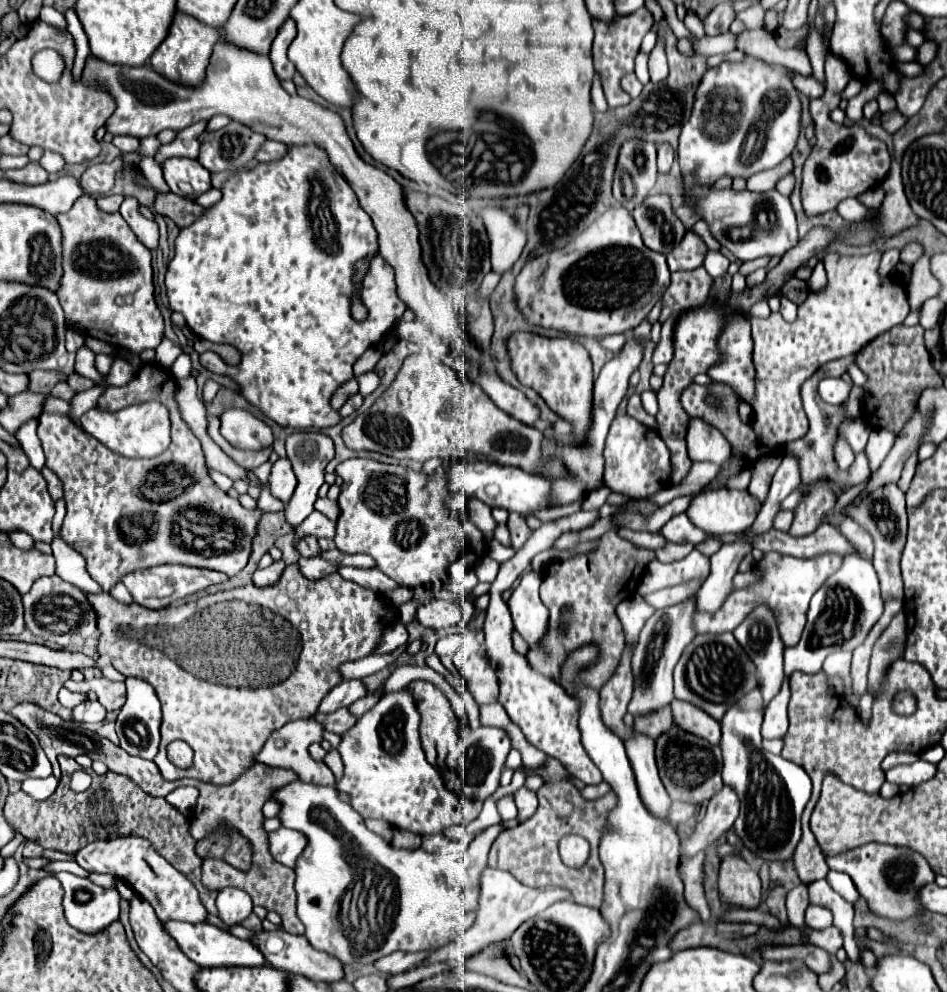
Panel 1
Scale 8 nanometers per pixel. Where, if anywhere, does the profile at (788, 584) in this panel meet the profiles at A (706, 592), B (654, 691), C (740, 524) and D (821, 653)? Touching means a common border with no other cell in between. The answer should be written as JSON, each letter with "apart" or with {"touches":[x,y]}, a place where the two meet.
{"A":{"touches":[718,608]},"B":{"touches":[694,622]},"C":"apart","D":{"touches":[809,603]}}

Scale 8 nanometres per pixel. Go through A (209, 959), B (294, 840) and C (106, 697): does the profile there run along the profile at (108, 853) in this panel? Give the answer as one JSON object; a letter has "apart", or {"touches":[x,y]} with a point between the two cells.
{"A":{"touches":[183,921]},"B":"apart","C":"apart"}

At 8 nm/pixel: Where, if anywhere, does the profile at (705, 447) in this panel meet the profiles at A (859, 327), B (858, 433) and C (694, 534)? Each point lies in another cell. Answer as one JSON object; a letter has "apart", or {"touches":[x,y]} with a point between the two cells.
{"A":{"touches":[716,429]},"B":"apart","C":"apart"}

